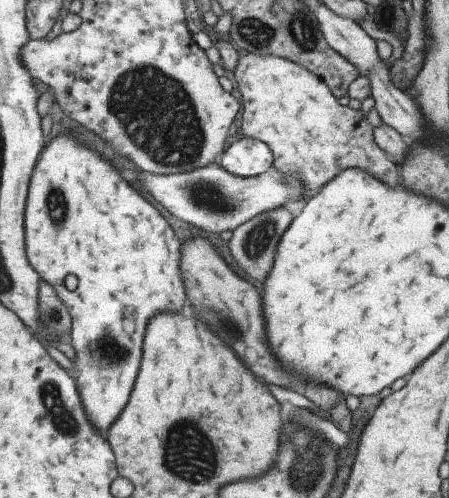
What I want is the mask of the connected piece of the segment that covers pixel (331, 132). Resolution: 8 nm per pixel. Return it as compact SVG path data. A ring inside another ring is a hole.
M247 52L237 60L233 78L243 101L241 102L242 134L263 142L270 149L272 167L275 170L283 174L297 172L308 197L311 196L311 192L319 191L327 180L331 180L343 168L363 168L365 172L371 172L371 176L375 176L377 180L383 180L383 184L399 182L397 166L385 158L386 154L383 150L379 150L379 146L373 141L372 127L366 118L363 118L360 110L351 110L347 106L338 104L326 83L307 68L285 60L281 56Z

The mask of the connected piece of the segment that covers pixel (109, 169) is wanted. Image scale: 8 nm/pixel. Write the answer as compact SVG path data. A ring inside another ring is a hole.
M68 132L53 135L48 145L39 152L35 166L33 166L24 203L24 244L25 255L27 260L29 260L29 264L39 274L39 279L45 280L55 290L55 294L65 304L65 308L69 312L71 326L67 343L75 350L75 360L73 360L75 378L73 380L75 380L75 386L79 390L79 398L81 398L85 416L87 416L87 420L91 422L91 426L97 432L108 430L111 422L123 410L123 406L127 403L127 398L129 398L131 393L131 388L133 388L135 376L137 375L137 370L139 370L145 324L149 322L149 318L153 314L159 314L159 312L181 312L181 308L185 304L185 292L183 292L181 278L179 278L179 272L177 272L177 262L181 258L181 244L175 238L171 226L167 224L161 214L119 175L119 171L112 164L109 164L106 158L83 144L74 134L69 134ZM69 274L77 278L77 286L73 290L67 290L64 286L64 278L69 276Z

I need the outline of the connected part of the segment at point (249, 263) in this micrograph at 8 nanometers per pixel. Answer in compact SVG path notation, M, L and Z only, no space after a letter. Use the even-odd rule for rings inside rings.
M275 208L271 212L265 212L251 218L251 220L247 220L247 222L232 231L233 234L227 244L229 254L247 276L261 284L265 282L265 278L267 278L276 257L277 244L279 244L283 232L285 232L291 220L291 214L285 208Z

